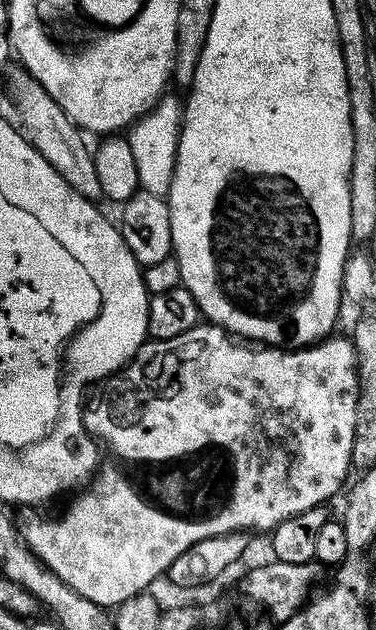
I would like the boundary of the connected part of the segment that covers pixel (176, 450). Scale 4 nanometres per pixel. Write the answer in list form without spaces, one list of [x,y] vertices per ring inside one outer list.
[[[197,324],[175,338],[143,342],[137,354],[126,363],[124,374],[105,379],[99,385],[102,387],[87,402],[85,399],[81,416],[86,433],[107,442],[98,473],[93,475],[81,493],[74,496],[79,498],[72,499],[70,507],[59,518],[41,518],[38,514],[30,514],[22,524],[20,522],[20,535],[27,548],[53,574],[60,576],[60,580],[64,580],[68,588],[92,600],[97,606],[117,608],[124,600],[143,593],[153,578],[158,578],[161,574],[163,577],[169,571],[172,560],[176,560],[180,552],[200,540],[221,534],[251,532],[250,530],[270,532],[289,517],[328,503],[326,501],[341,488],[346,473],[351,473],[352,470],[350,457],[352,436],[356,428],[358,395],[358,357],[354,351],[354,343],[349,337],[338,337],[323,338],[315,345],[301,348],[255,348],[253,345],[243,344],[218,326]]]

